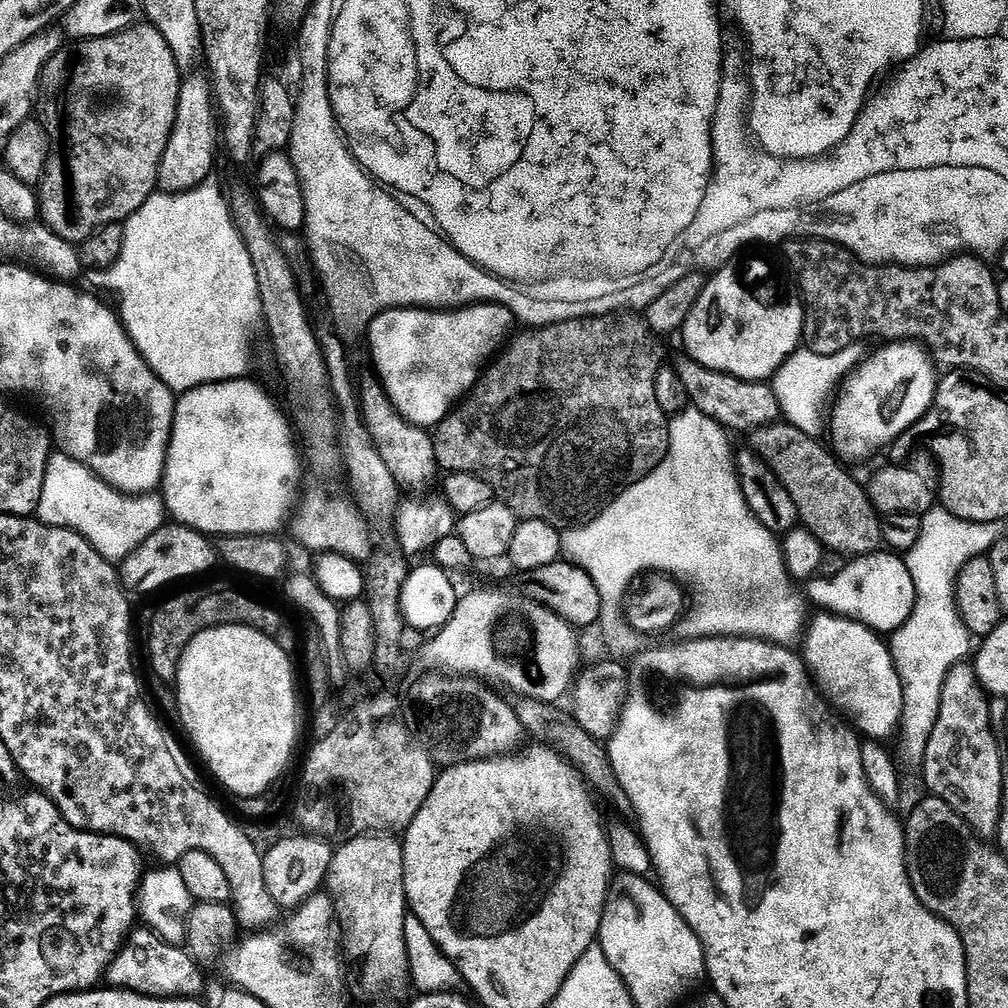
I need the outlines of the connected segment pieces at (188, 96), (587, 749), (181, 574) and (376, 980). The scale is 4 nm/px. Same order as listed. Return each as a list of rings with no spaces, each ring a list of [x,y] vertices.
[[[205,71],[190,75],[187,73],[181,79],[174,130],[159,166],[159,189],[165,192],[187,192],[205,183],[211,177],[209,174],[217,150],[220,150],[220,120],[213,81]]]
[[[521,699],[515,705],[515,710],[519,725],[524,730],[526,728],[538,739],[535,741],[557,746],[561,749],[566,748],[566,750],[564,749],[565,757],[577,766],[589,787],[596,794],[598,792],[616,813],[626,819],[623,821],[630,822],[635,819],[636,811],[633,808],[633,803],[630,802],[630,796],[626,794],[626,790],[622,788],[620,781],[618,781],[617,775],[613,770],[613,764],[609,760],[607,749],[605,749],[601,741],[596,740],[590,734],[586,734],[586,730],[582,726],[578,726],[576,720],[573,719],[567,709],[562,710],[556,704],[542,704],[536,700]]]
[[[175,522],[159,528],[153,536],[135,554],[128,556],[122,564],[122,579],[125,589],[141,588],[152,592],[172,579],[188,580],[191,576],[200,576],[218,563],[217,545],[202,532],[183,527]]]
[[[365,834],[359,836],[353,836],[348,840],[349,844],[344,844],[341,848],[337,847],[335,849],[334,855],[332,857],[332,871],[330,873],[330,884],[340,891],[340,896],[338,895],[338,904],[344,912],[348,915],[348,924],[346,920],[346,932],[352,935],[352,940],[356,943],[356,948],[358,951],[364,955],[364,973],[360,976],[360,984],[364,987],[364,992],[368,995],[368,998],[381,997],[387,986],[390,983],[397,980],[398,977],[404,974],[404,971],[408,966],[408,955],[409,951],[409,940],[407,938],[407,932],[410,929],[410,909],[408,906],[408,899],[406,898],[406,890],[404,889],[404,845],[395,835],[392,834]]]

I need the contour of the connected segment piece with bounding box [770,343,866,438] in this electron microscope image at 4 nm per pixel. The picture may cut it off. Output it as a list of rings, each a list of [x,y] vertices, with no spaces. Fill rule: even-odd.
[[[863,343],[851,344],[846,346],[846,350],[829,356],[814,354],[807,350],[793,352],[770,380],[780,403],[783,419],[810,437],[823,437],[824,411],[828,408],[828,399],[836,387],[837,389],[841,387],[840,379],[850,377],[864,363],[866,359],[864,348]]]

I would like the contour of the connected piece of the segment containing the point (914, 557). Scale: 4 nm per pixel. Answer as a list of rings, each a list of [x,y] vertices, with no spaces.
[[[936,506],[922,516],[920,542],[907,553],[917,601],[909,620],[891,634],[890,647],[892,660],[904,683],[902,736],[904,732],[905,746],[916,754],[926,750],[930,730],[934,730],[934,722],[938,722],[942,690],[950,670],[965,663],[974,652],[974,637],[956,610],[956,579],[966,562],[987,556],[995,544],[1005,539],[1004,527],[1000,522],[983,524],[963,520]]]

